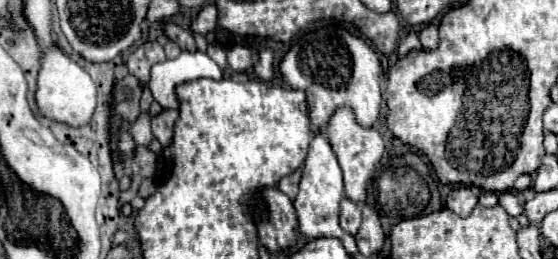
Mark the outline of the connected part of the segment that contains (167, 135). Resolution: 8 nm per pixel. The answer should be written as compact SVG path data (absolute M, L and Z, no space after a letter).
M164 109L156 117L152 117L152 133L160 141L160 145L168 145L172 141L172 129L176 119L178 119L178 111L174 109Z

